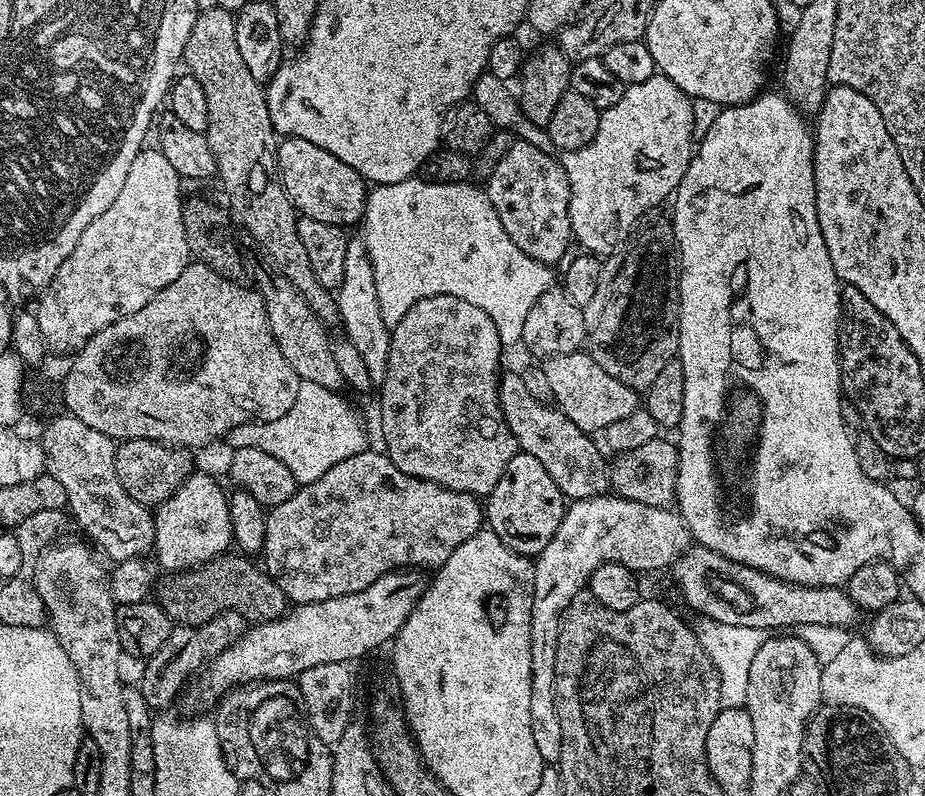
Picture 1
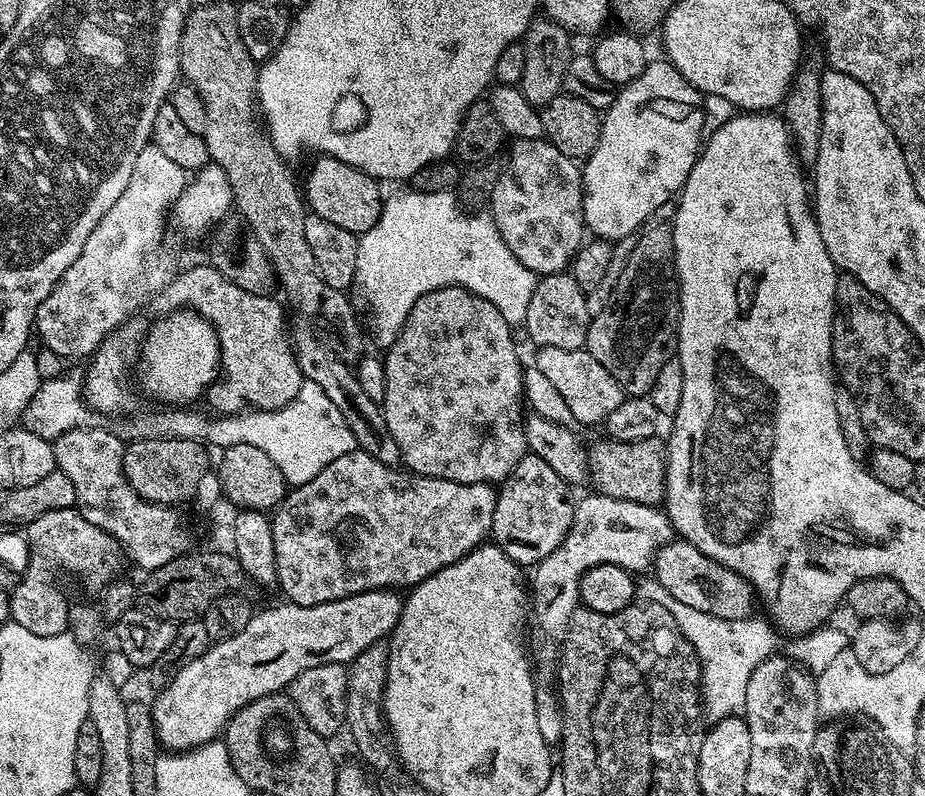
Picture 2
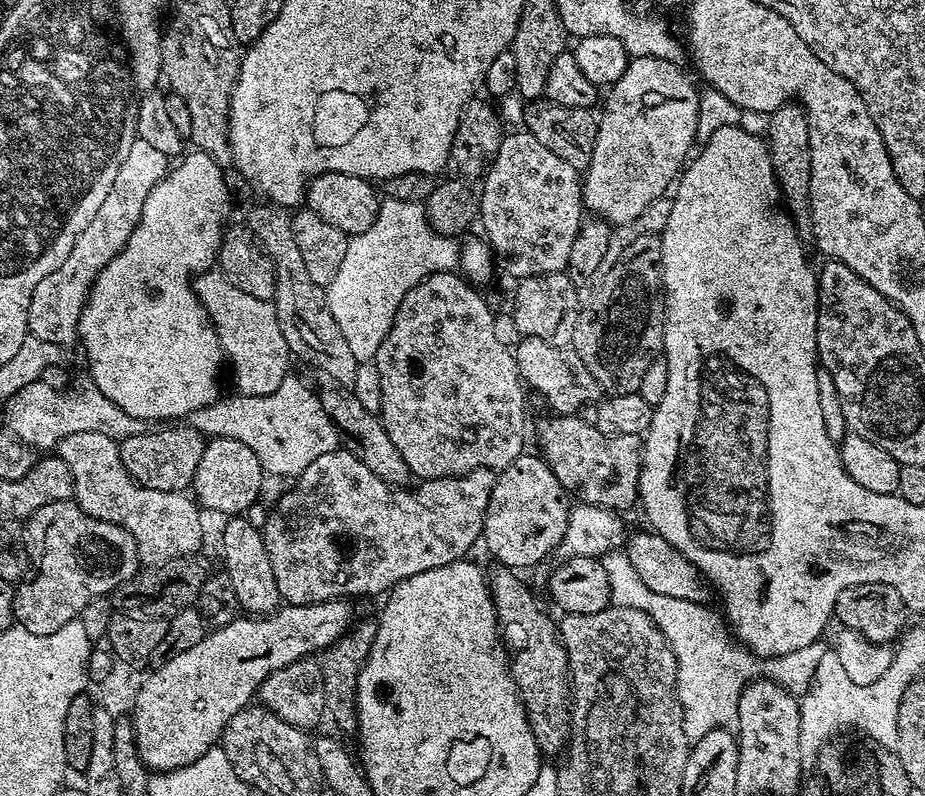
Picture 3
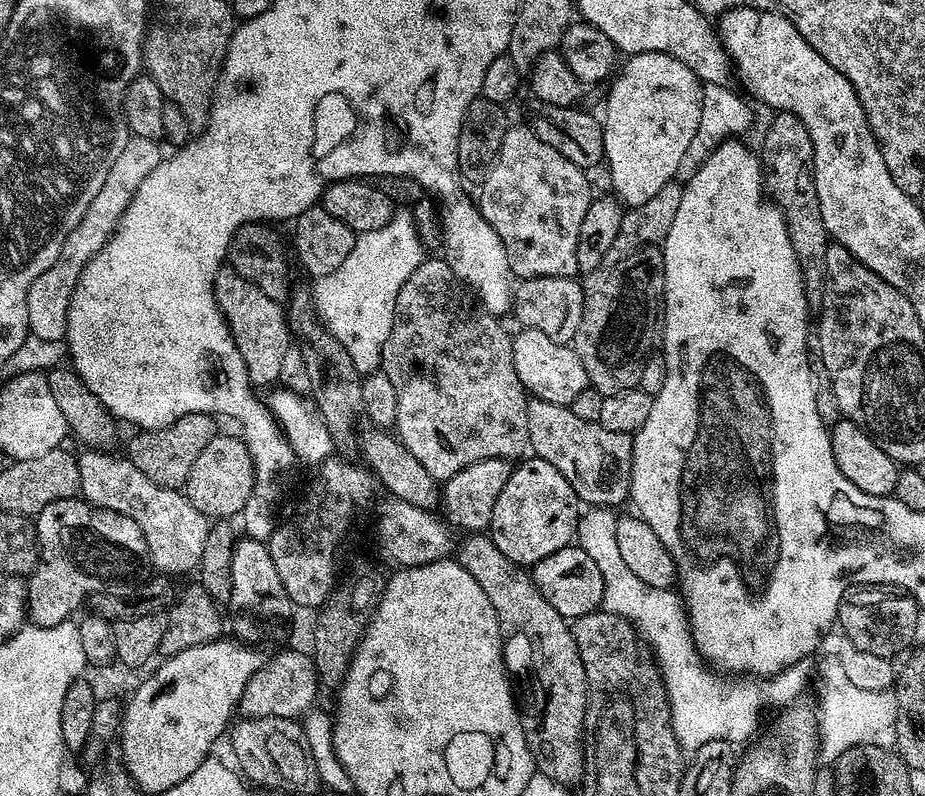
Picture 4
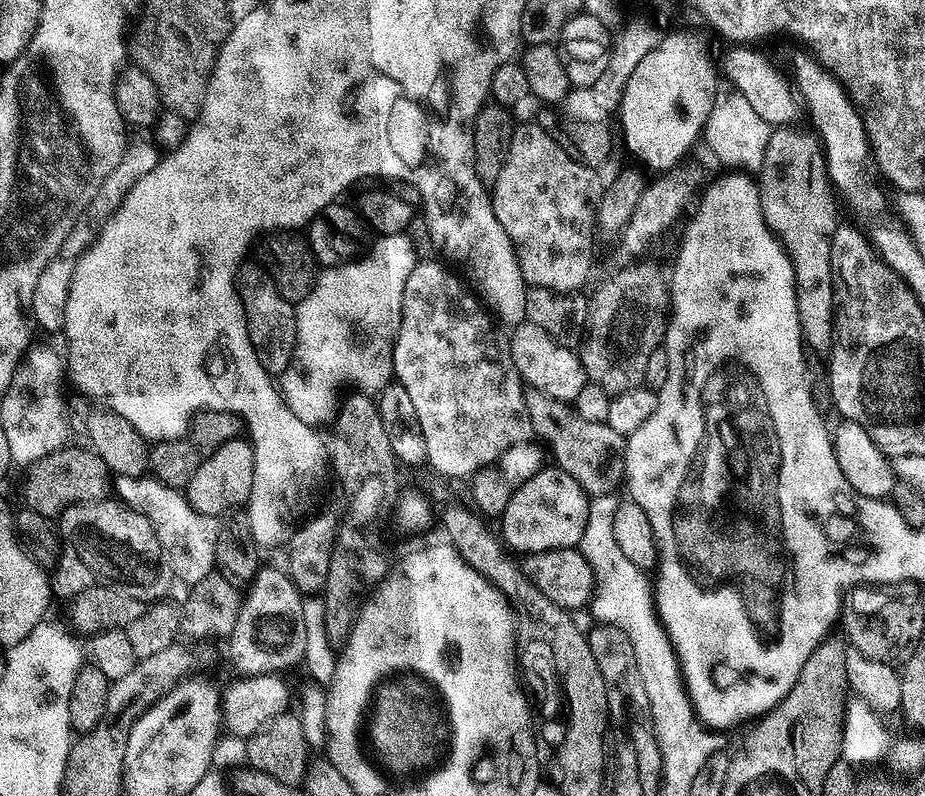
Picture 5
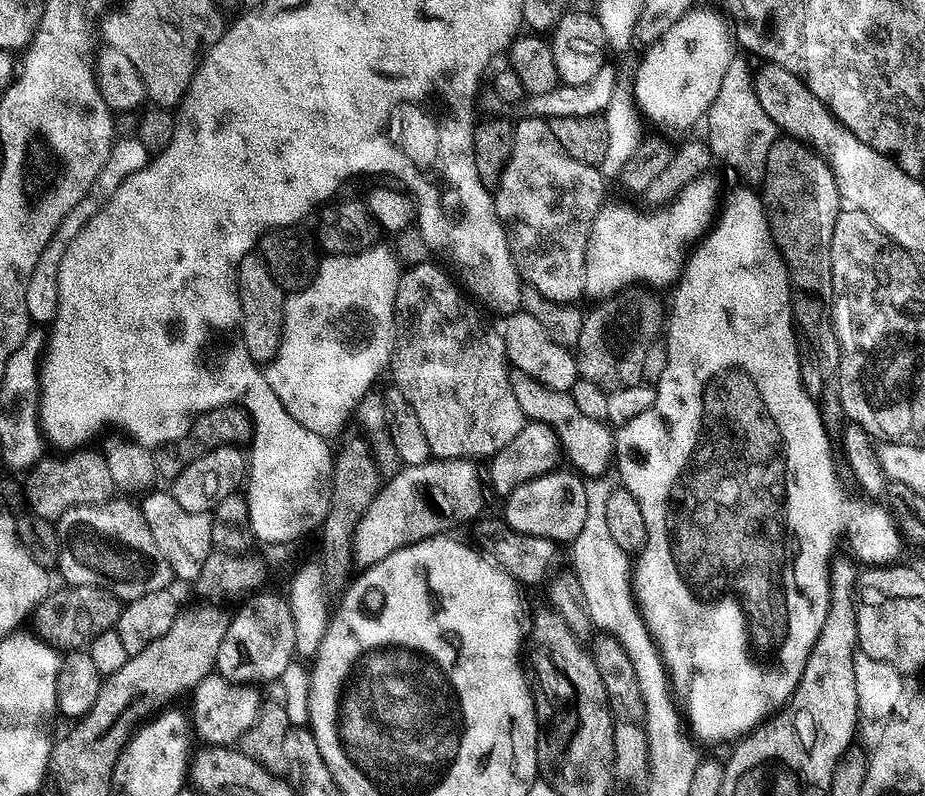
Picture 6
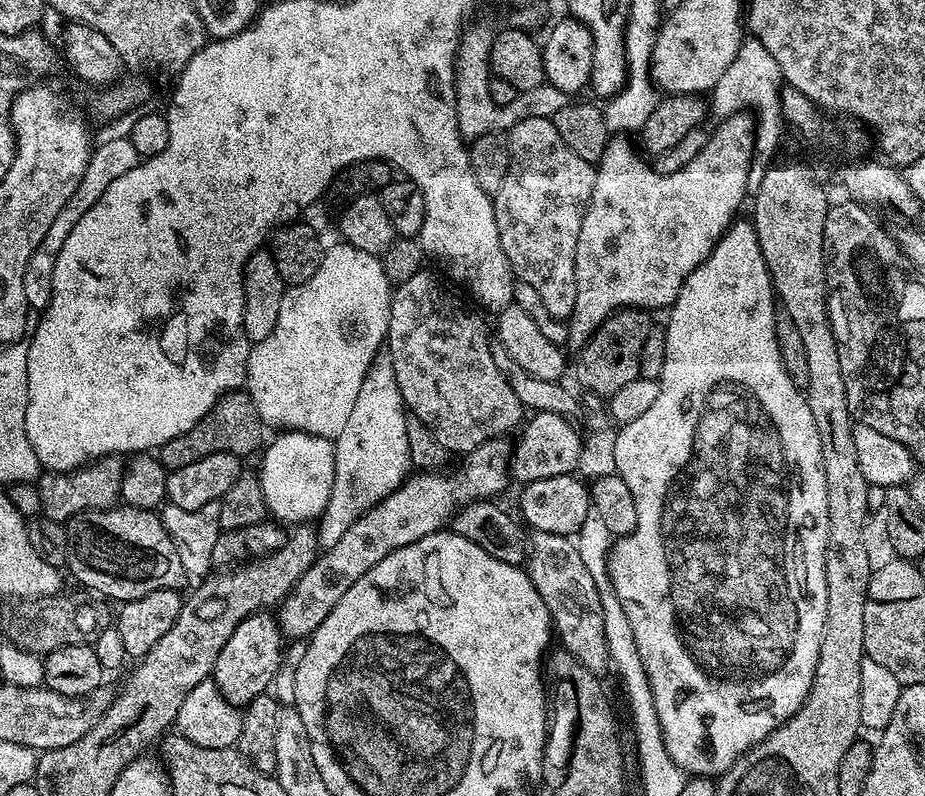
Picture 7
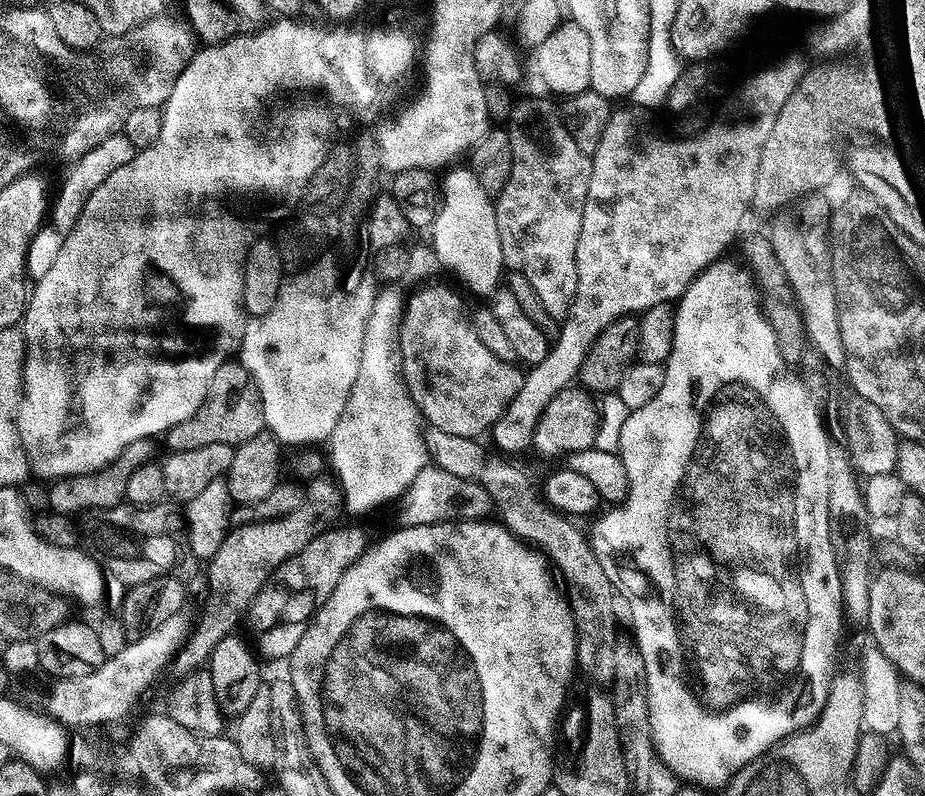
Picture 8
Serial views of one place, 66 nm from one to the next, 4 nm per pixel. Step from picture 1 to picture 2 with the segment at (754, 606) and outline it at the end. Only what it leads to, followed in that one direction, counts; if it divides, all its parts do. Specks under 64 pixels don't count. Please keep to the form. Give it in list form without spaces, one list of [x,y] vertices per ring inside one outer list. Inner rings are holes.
[[[674,538],[662,546],[652,560],[651,571],[656,572],[655,583],[660,584],[670,598],[678,598],[678,602],[694,606],[694,610],[714,614],[714,618],[731,620],[746,620],[753,615],[754,593],[751,586],[734,570],[714,562],[714,558],[706,558],[706,554],[702,554],[698,546],[690,546],[690,542]]]

